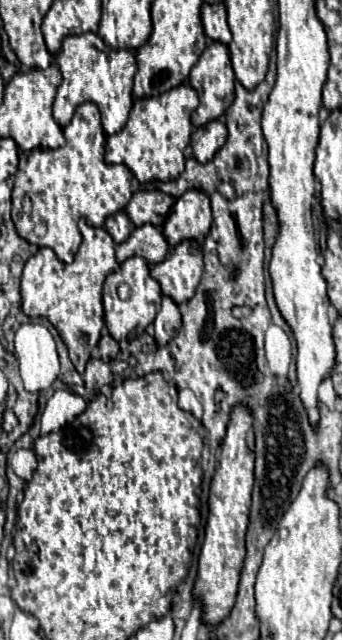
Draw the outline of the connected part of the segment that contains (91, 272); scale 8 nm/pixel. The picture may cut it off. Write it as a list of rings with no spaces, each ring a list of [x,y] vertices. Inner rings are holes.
[[[78,222],[82,232],[82,244],[72,264],[64,264],[56,258],[54,250],[38,248],[34,256],[28,258],[22,272],[22,310],[30,318],[46,316],[54,328],[60,332],[64,344],[68,346],[68,354],[78,372],[84,372],[84,366],[90,358],[90,350],[100,340],[100,330],[104,326],[104,310],[102,310],[102,284],[110,272],[118,270],[118,260],[114,254],[114,240],[100,226],[90,226],[86,222]]]

